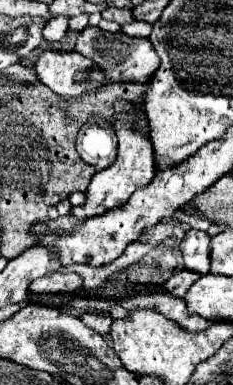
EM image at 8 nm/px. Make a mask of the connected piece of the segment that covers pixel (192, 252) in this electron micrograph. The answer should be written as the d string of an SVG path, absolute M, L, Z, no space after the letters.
M189 230L185 238L181 240L181 256L185 270L197 272L197 274L207 274L209 272L209 236L199 230Z

